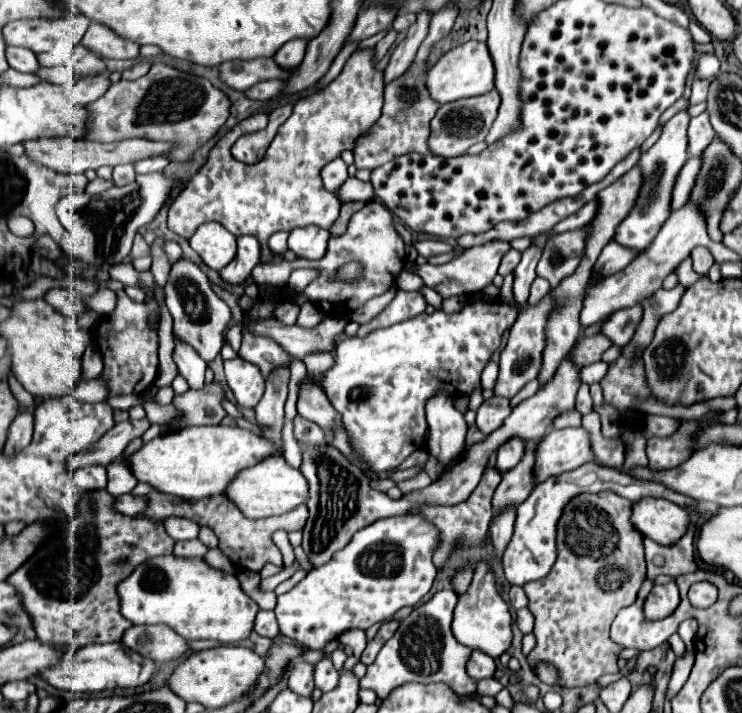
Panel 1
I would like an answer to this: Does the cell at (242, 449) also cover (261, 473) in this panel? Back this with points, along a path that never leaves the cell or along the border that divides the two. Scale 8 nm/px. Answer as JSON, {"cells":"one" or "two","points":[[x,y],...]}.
{"cells":"two","points":[[232,481],[235,475],[240,473],[240,470],[248,469],[250,466],[255,466],[258,462],[264,461],[264,458],[275,455]]}

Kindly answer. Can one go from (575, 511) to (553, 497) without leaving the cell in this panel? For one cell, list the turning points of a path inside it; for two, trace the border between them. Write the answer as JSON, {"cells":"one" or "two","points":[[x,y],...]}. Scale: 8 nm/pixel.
{"cells":"two","points":[[557,546],[557,523],[560,521],[561,515],[564,513],[565,507],[570,503],[570,500],[580,494],[597,494],[609,491]]}

